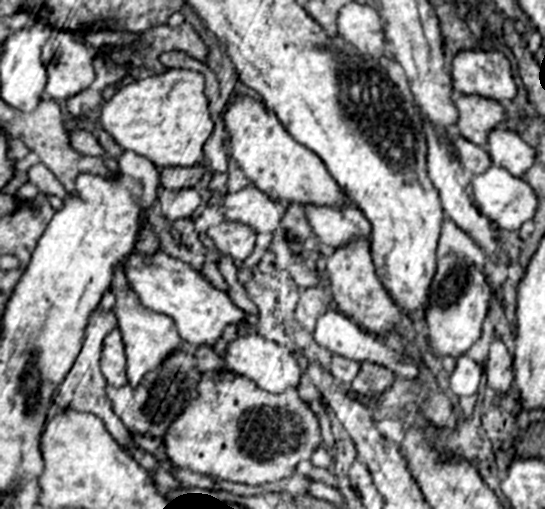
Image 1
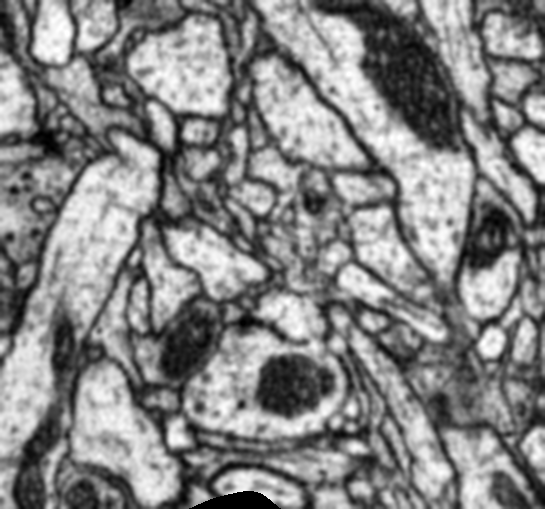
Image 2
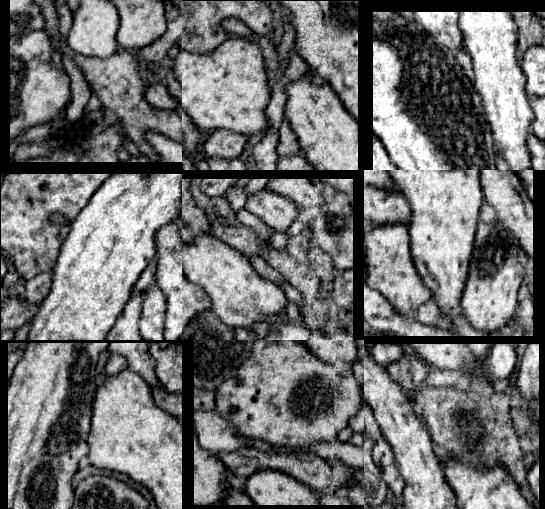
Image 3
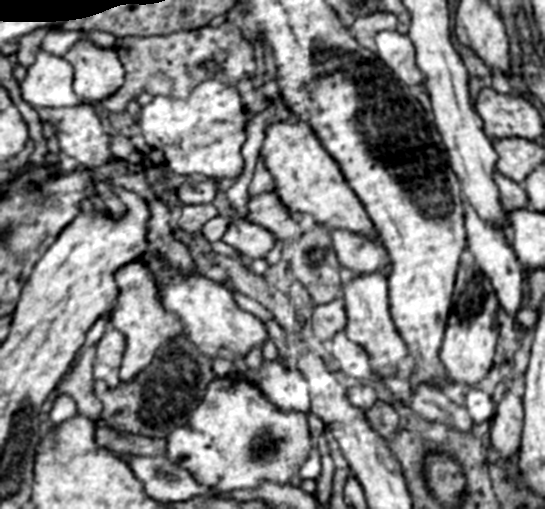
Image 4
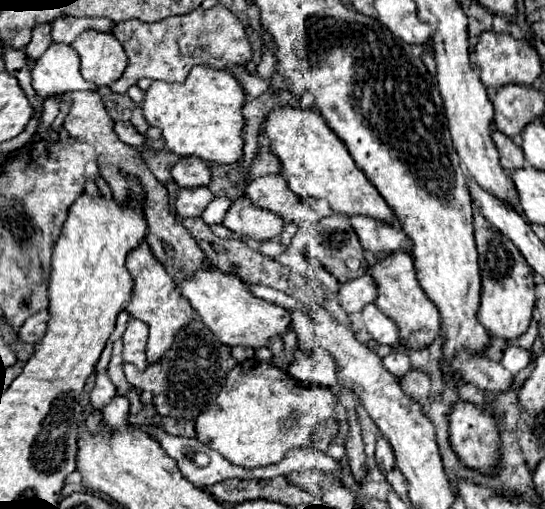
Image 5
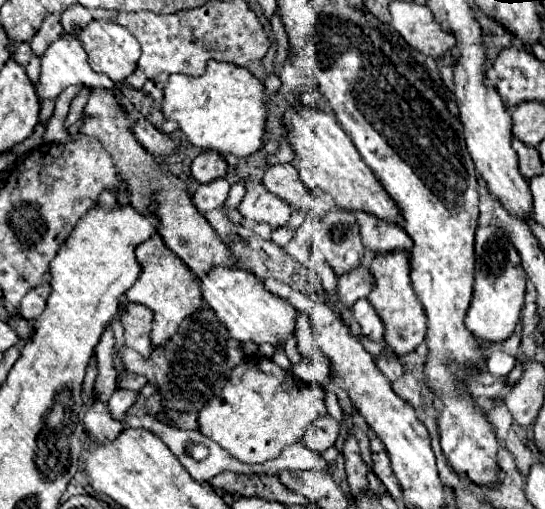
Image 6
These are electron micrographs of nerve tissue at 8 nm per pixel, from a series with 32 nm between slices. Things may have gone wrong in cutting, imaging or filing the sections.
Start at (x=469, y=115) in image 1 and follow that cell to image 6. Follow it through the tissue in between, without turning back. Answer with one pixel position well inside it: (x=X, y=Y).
(x=531, y=122)

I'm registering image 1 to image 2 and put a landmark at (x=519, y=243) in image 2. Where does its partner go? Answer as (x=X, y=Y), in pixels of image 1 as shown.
(x=485, y=281)

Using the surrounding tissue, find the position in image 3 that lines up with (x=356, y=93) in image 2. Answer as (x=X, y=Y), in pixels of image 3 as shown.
(x=394, y=118)

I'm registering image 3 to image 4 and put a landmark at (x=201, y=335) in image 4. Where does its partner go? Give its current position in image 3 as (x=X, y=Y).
(x=226, y=308)

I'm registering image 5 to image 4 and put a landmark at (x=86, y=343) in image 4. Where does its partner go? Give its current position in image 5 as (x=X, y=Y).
(x=116, y=332)

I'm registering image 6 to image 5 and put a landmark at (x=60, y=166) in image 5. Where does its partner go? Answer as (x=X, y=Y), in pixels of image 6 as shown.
(x=73, y=174)

